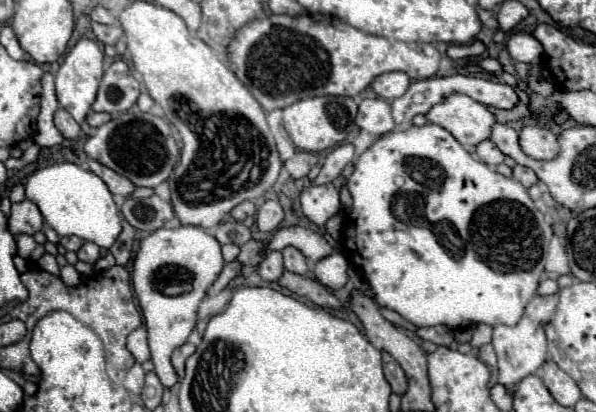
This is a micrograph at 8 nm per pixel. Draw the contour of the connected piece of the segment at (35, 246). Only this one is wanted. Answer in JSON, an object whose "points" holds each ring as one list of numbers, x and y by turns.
{"points":[[20,234,16,238,18,242,18,254,24,258,24,260,30,260,30,262,36,262,42,254,44,254,44,246,40,246,32,236,28,234]]}

